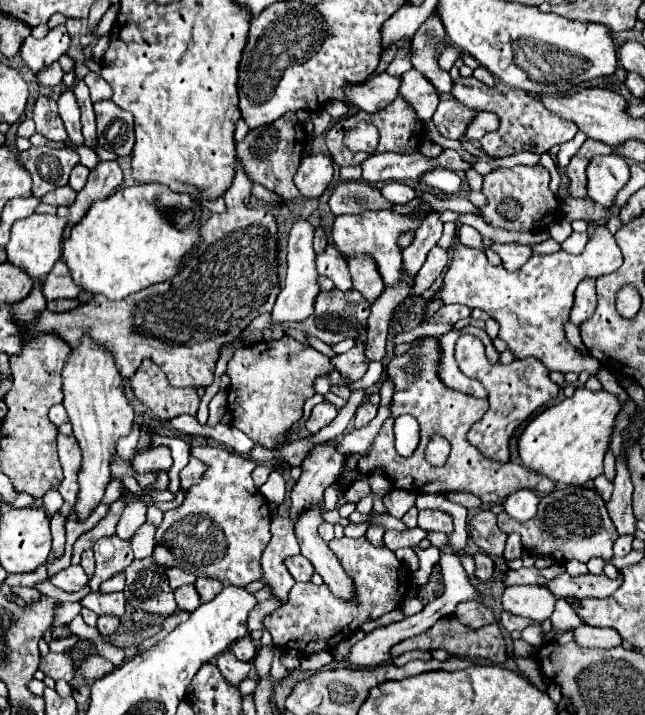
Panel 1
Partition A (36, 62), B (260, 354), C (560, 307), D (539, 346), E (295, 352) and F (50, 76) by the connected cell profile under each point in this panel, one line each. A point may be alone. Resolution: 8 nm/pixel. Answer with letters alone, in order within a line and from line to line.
A
B E
C D
F

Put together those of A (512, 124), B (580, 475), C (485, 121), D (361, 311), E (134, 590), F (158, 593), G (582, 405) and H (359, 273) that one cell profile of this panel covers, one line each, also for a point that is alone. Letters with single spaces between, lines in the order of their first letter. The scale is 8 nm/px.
A
B G
C
D
E F
H

